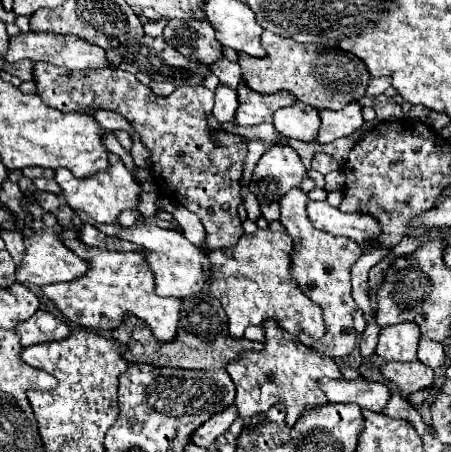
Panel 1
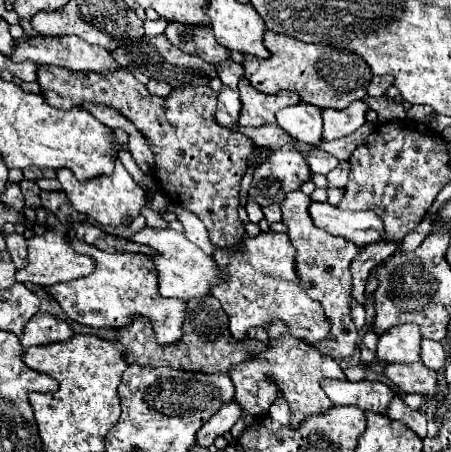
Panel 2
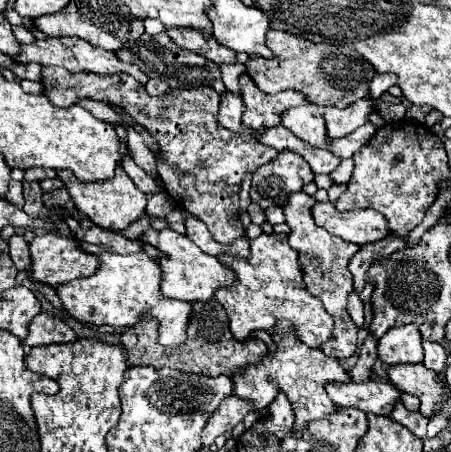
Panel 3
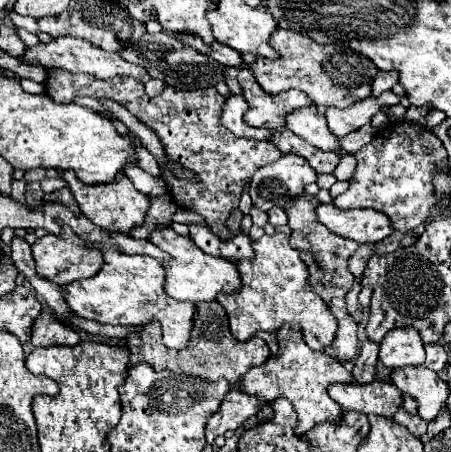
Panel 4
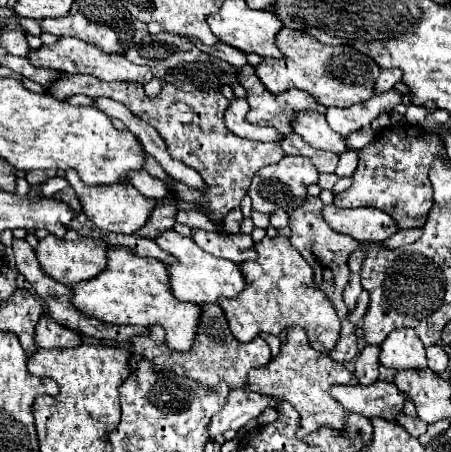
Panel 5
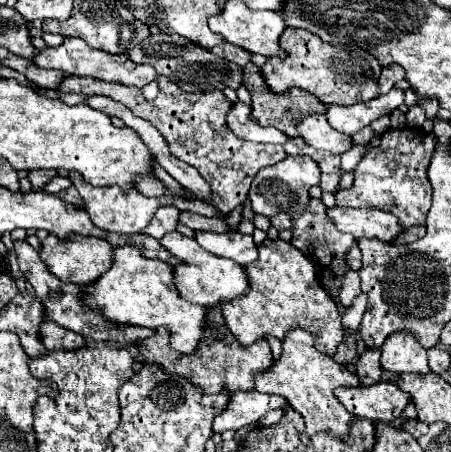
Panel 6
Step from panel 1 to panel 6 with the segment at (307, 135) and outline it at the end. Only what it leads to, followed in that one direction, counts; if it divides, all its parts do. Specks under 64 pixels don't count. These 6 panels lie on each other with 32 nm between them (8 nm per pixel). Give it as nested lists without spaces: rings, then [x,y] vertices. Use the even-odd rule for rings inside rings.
[[[324,114],[304,116],[298,124],[298,134],[304,138],[306,144],[318,150],[328,150],[332,154],[342,154],[352,148],[352,140],[348,134],[336,132]]]

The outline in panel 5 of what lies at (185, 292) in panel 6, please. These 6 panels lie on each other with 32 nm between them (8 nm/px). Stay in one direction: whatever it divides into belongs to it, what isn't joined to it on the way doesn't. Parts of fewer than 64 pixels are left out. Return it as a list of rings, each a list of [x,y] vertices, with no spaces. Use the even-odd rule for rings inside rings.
[[[166,230],[160,236],[156,236],[154,240],[162,250],[170,252],[176,258],[174,264],[170,264],[166,268],[168,268],[168,276],[170,276],[168,278],[170,292],[178,300],[192,302],[192,304],[204,304],[204,302],[216,302],[220,296],[232,298],[232,296],[238,296],[242,292],[244,276],[242,276],[236,262],[216,258],[216,256],[204,252],[192,238],[184,238],[174,230]]]

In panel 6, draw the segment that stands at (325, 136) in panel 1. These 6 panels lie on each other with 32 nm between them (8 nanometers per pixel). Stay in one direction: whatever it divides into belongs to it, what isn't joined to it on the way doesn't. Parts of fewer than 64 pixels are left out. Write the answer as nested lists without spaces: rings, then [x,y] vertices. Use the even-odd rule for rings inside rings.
[[[394,88],[388,94],[380,94],[364,104],[354,106],[328,106],[326,118],[332,128],[344,134],[354,134],[360,128],[368,126],[372,120],[390,114],[394,108],[398,108],[404,102],[404,92]]]

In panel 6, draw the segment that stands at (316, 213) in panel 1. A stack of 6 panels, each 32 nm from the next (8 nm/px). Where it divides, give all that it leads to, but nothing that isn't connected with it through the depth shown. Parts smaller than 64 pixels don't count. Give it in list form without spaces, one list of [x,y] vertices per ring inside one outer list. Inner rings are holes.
[[[328,208],[328,218],[340,232],[352,234],[356,240],[360,238],[378,238],[378,240],[394,240],[402,226],[396,216],[378,208]]]

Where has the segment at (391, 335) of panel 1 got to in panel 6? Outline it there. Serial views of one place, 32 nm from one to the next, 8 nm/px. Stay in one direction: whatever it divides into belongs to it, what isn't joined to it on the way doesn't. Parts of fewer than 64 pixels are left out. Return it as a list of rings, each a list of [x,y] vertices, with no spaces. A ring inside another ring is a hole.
[[[400,330],[388,336],[380,352],[382,352],[382,358],[380,358],[382,368],[394,374],[402,374],[402,372],[428,374],[430,372],[426,350],[416,340],[416,336],[412,336],[412,332],[408,330]]]

